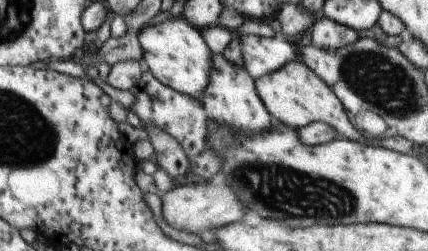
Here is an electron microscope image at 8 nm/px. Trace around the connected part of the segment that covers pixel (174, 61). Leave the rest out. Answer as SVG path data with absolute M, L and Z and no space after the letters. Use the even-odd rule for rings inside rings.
M180 16L149 26L144 24L136 31L142 50L140 62L143 69L150 72L160 84L194 100L202 98L202 92L208 84L208 72L212 70L212 53L198 31Z

